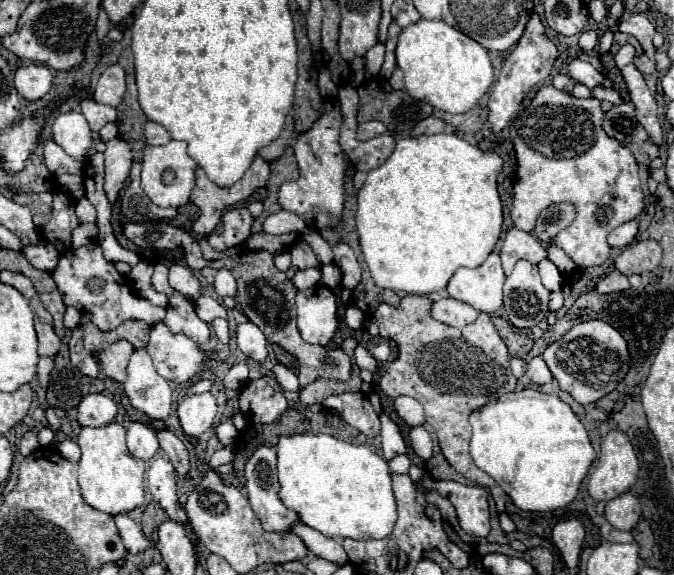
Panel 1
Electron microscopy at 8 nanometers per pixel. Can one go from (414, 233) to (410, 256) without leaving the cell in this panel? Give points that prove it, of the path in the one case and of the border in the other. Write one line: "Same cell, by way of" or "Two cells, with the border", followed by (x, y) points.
Same cell, by way of (410, 244)

